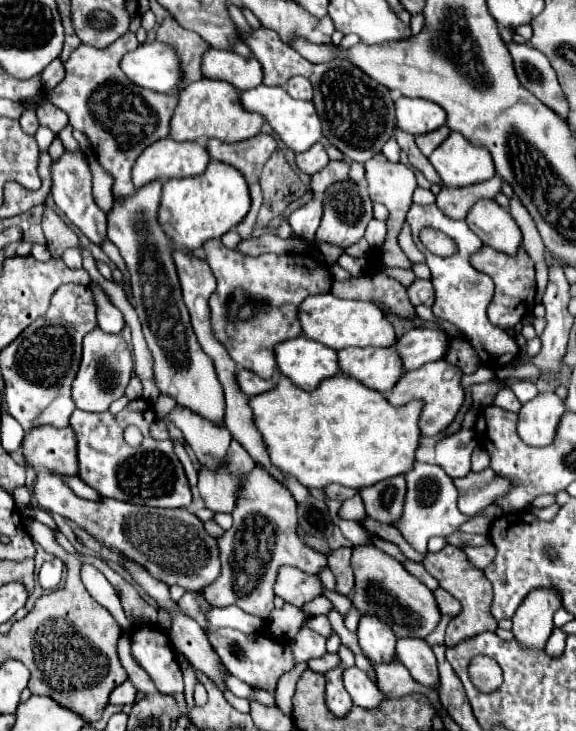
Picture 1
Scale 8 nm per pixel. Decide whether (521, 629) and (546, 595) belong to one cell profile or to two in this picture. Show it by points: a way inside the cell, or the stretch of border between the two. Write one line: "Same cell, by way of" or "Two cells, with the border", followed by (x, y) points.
Same cell, by way of (530, 612)

